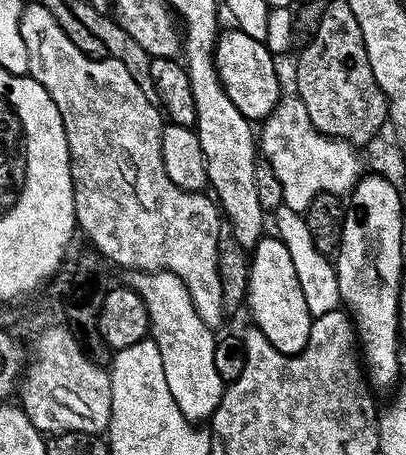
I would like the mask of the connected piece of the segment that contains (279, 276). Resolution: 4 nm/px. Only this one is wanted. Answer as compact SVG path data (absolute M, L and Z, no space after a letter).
M279 236L261 237L260 242L250 251L246 309L252 312L251 324L260 329L266 339L270 339L278 352L289 355L305 352L304 348L312 337L314 318L306 307L306 298L302 296L302 286L298 283L298 274L294 272L290 251L286 251L286 243L282 243Z

